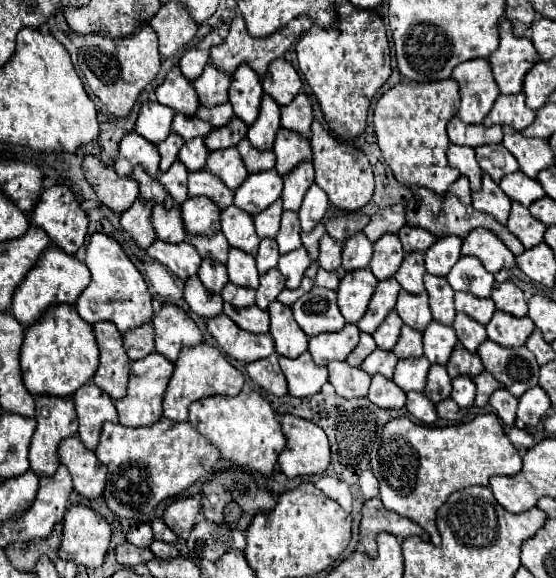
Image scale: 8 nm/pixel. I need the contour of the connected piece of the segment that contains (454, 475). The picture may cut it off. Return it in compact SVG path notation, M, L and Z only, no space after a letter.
M484 413L468 423L450 427L422 425L408 417L388 421L382 429L382 437L370 445L370 465L380 483L380 499L386 509L418 523L438 547L440 533L436 529L436 511L446 499L464 487L488 485L492 475L518 475L522 459L506 437L498 417Z

